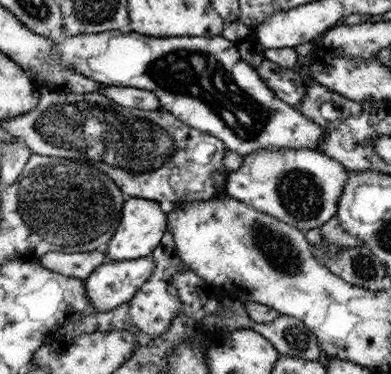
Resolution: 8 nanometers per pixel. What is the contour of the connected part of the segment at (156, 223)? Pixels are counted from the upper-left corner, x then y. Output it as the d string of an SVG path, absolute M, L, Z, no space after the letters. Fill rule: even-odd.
M129 197L123 201L119 224L104 250L106 261L133 260L153 252L167 228L166 214L153 200Z

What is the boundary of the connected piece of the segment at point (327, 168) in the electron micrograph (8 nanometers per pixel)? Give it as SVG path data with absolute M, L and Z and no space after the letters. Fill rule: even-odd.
M263 148L242 156L241 166L224 177L223 190L243 204L306 232L335 216L347 172L339 161L317 150Z

